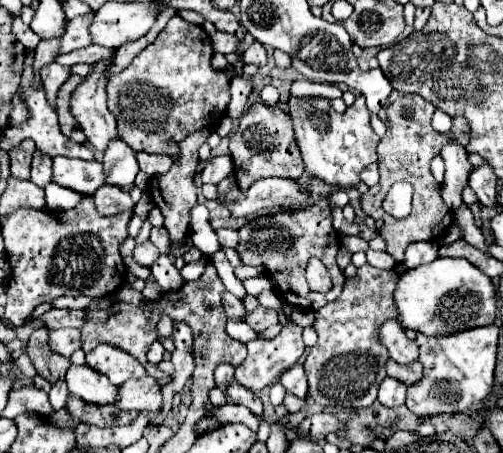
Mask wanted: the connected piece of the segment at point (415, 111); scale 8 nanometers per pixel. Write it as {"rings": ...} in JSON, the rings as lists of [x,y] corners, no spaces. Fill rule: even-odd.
{"rings":[[[397,91],[391,93],[389,101],[391,101],[391,105],[385,107],[385,117],[383,117],[383,109],[379,113],[379,117],[387,125],[387,133],[383,135],[383,139],[377,145],[379,167],[381,167],[381,191],[377,195],[361,195],[359,201],[361,201],[361,209],[365,215],[369,215],[373,219],[383,219],[383,227],[379,229],[379,235],[387,241],[387,253],[397,263],[401,263],[403,253],[409,243],[437,241],[441,237],[441,233],[453,223],[453,213],[441,201],[441,189],[439,189],[439,183],[435,181],[435,177],[431,175],[429,165],[431,165],[431,159],[441,153],[441,147],[449,139],[457,139],[461,145],[467,145],[469,143],[469,127],[467,127],[467,119],[463,119],[461,115],[455,115],[453,129],[449,133],[437,133],[431,125],[435,107],[429,101],[421,99],[419,95],[405,95],[405,93],[397,93]],[[403,179],[413,185],[413,211],[405,219],[395,219],[381,209],[381,201],[385,199],[385,193],[389,191],[389,187],[395,181],[403,181]]]}

